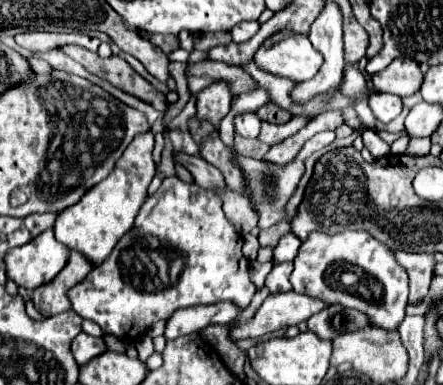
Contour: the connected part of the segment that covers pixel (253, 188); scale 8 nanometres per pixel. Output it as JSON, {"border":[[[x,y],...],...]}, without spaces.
{"border":[[[323,131],[315,134],[311,140],[305,142],[303,150],[299,152],[299,156],[295,158],[295,162],[289,162],[287,166],[271,166],[271,162],[263,162],[263,160],[253,160],[247,156],[237,156],[235,162],[237,166],[243,170],[245,178],[247,178],[247,192],[249,192],[249,200],[253,202],[255,210],[259,212],[259,228],[269,228],[281,220],[285,220],[285,204],[289,200],[289,196],[293,194],[293,190],[297,188],[299,178],[303,176],[303,162],[309,154],[313,154],[315,150],[321,150],[323,146],[331,144],[335,140],[334,131]]]}

